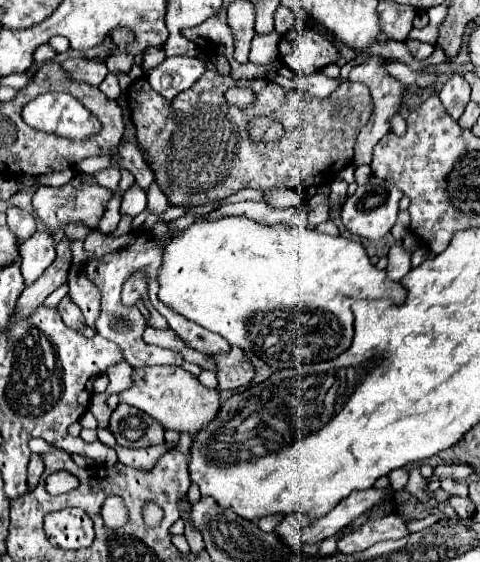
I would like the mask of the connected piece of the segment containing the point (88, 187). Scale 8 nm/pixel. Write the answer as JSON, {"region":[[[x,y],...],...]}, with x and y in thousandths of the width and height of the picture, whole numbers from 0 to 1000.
{"region":[[[165,310],[156,313],[144,327],[135,331],[123,331],[123,335],[102,335],[102,331],[81,331],[79,338],[69,349],[67,367],[71,377],[90,391],[90,399],[106,409],[106,413],[123,413],[131,409],[144,395],[152,391],[169,391],[177,395],[185,406],[202,406],[206,391],[210,391],[210,381],[231,352],[231,338],[227,335],[215,335],[198,324],[194,313],[181,313],[181,310]]]}

